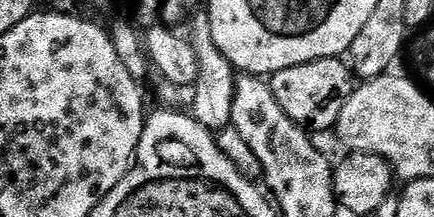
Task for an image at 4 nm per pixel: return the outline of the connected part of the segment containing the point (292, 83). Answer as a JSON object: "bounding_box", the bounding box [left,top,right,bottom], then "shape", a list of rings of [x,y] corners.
{"bounding_box":[268,58,356,133],"shape":[[[341,58],[317,59],[304,65],[292,65],[292,69],[280,69],[269,76],[268,82],[276,101],[280,101],[280,109],[307,132],[315,133],[337,128],[340,113],[344,113],[344,105],[348,105],[348,97],[354,92],[356,76]]]}

